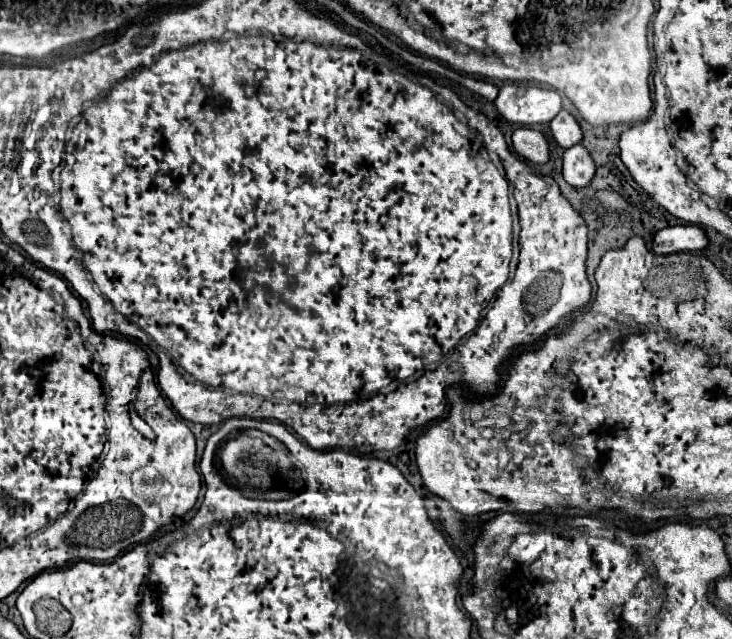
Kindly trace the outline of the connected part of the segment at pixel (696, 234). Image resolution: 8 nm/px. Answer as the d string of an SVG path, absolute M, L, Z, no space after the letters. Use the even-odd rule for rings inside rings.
M675 225L665 227L653 235L653 251L657 255L669 255L679 251L699 251L707 245L707 237L701 227L695 225Z

